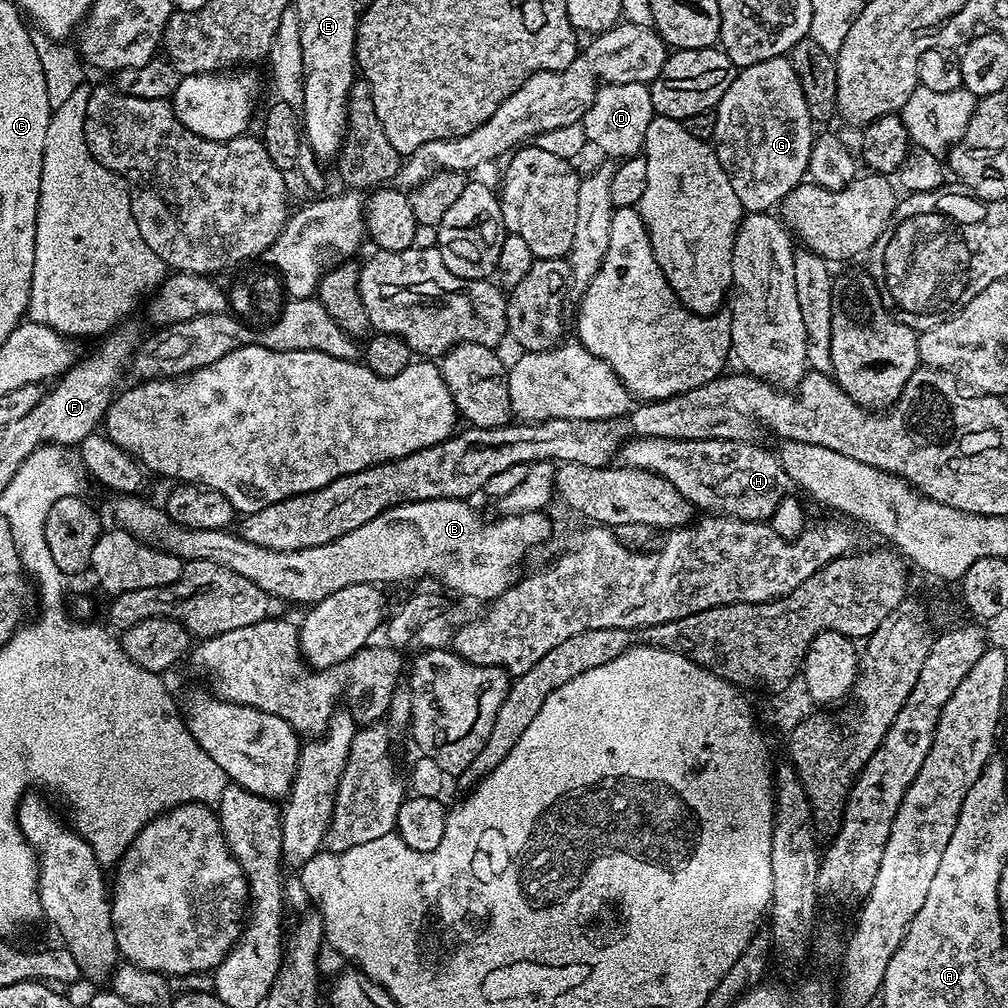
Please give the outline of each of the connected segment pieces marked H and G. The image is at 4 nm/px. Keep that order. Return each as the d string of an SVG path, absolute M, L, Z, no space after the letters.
M645 436L633 437L629 439L622 447L620 451L620 458L627 467L642 469L650 472L655 472L660 477L672 482L676 490L691 502L695 509L703 510L708 514L719 514L722 516L731 516L733 520L759 520L761 522L768 522L771 520L772 515L782 500L787 499L787 496L793 491L794 485L792 479L786 470L781 466L779 457L772 451L768 452L766 449L750 443L750 440L736 440L736 439L692 439L692 440L680 440L680 439L660 439L660 438L646 438Z
M776 56L766 62L741 69L723 94L714 115L714 138L717 158L722 164L743 211L768 212L784 201L794 187L807 177L811 146L816 137L814 121L810 118L802 86L789 57Z

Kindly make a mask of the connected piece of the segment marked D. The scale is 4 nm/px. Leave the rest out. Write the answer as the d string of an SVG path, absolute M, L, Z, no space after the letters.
M638 82L600 84L599 87L597 87L594 102L588 107L588 111L585 112L582 121L585 138L589 145L593 146L593 144L597 144L597 146L608 155L605 156L608 158L639 156L645 151L644 139L646 138L647 126L650 125L653 115L649 85L639 84Z

